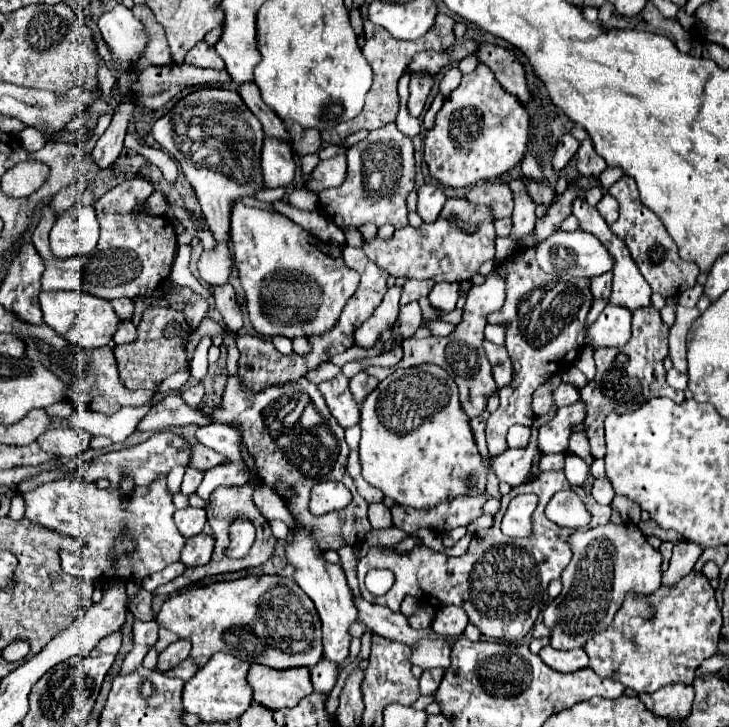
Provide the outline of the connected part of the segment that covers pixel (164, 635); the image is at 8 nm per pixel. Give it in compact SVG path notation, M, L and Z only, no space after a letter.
M159 628L159 640L157 640L157 644L155 644L155 648L157 648L157 652L161 652L163 648L167 648L169 644L173 644L173 642L177 642L179 638L173 634L173 632L169 632L169 630L165 630L165 628Z

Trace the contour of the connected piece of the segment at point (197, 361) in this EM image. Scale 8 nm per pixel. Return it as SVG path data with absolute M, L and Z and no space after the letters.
M203 338L193 354L193 360L191 360L191 378L201 382L207 374L207 350L209 350L209 342L211 338Z

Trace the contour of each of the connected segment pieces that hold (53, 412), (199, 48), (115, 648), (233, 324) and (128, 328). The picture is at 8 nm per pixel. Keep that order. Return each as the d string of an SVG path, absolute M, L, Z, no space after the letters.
M67 400L55 403L47 408L45 411L51 417L68 418L73 412L73 406Z
M203 40L197 42L197 46L193 46L193 50L189 50L189 54L185 56L187 64L199 66L199 68L215 68L215 70L223 70L223 62L217 56L213 46L207 46Z
M121 630L117 634L109 634L109 638L99 642L99 654L117 654L121 646L121 638L123 638Z
M217 286L217 290L213 290L213 298L215 298L215 306L221 312L227 330L237 333L243 326L242 311L237 306L237 298L235 298L235 288L229 286Z
M119 320L119 326L117 326L117 330L115 330L113 340L115 340L117 344L127 344L127 342L133 342L135 336L137 336L137 332L135 332L133 322L131 322L131 320Z

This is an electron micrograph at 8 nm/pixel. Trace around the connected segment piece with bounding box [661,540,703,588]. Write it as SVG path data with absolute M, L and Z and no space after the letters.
M687 540L675 544L669 568L663 572L663 584L661 586L669 588L669 586L675 586L681 576L685 578L693 570L693 564L697 562L697 558L699 558L701 552L703 550L697 544L687 542Z

